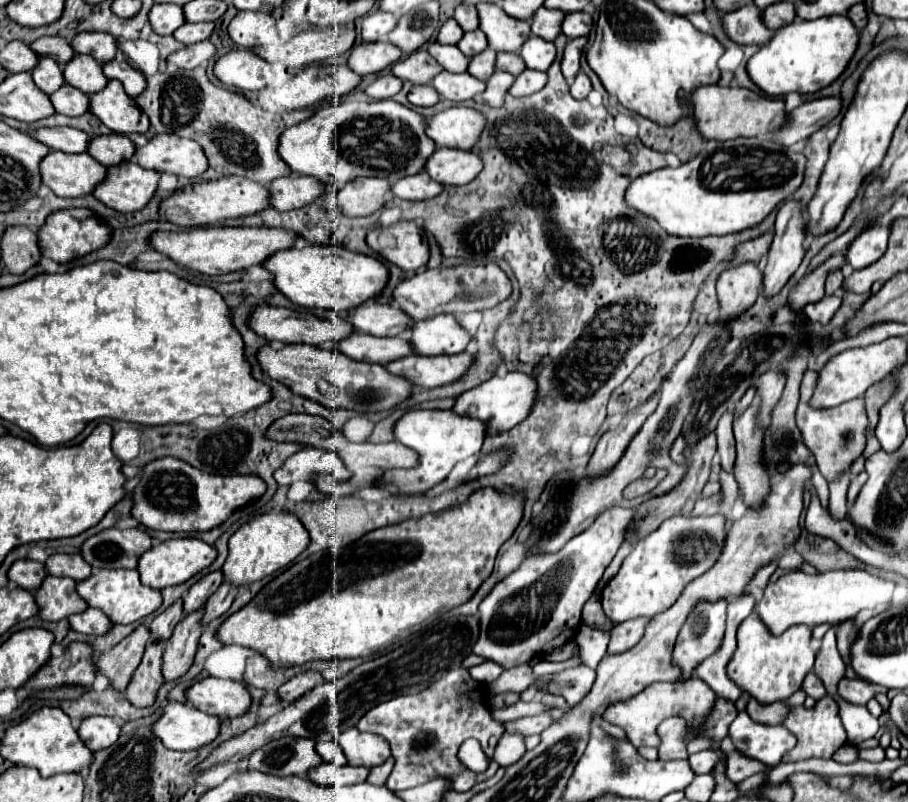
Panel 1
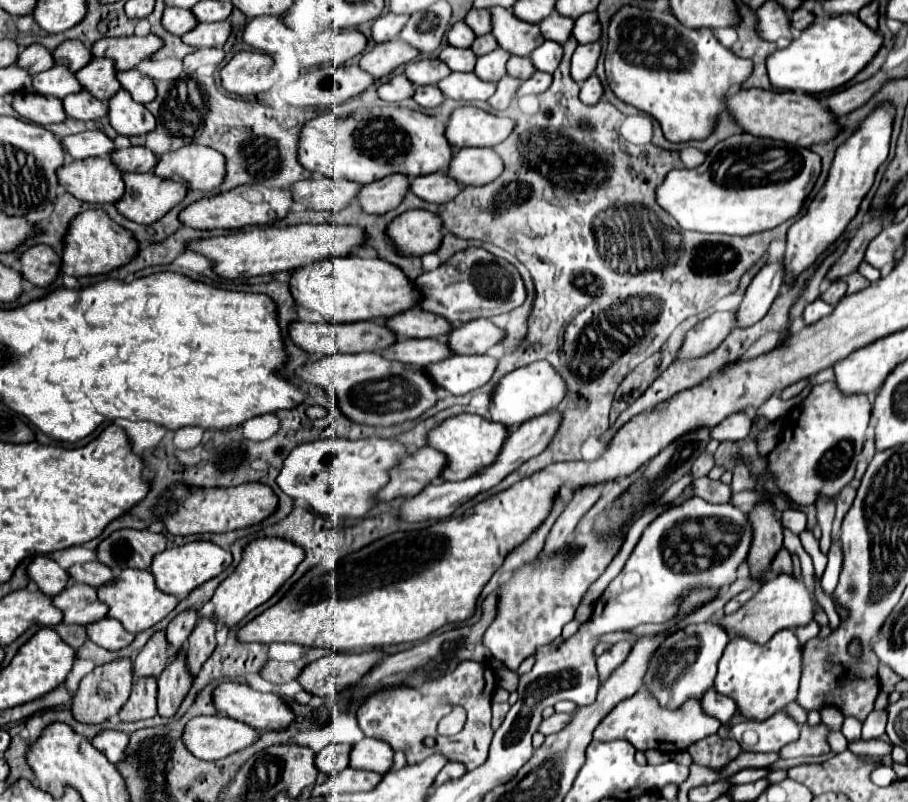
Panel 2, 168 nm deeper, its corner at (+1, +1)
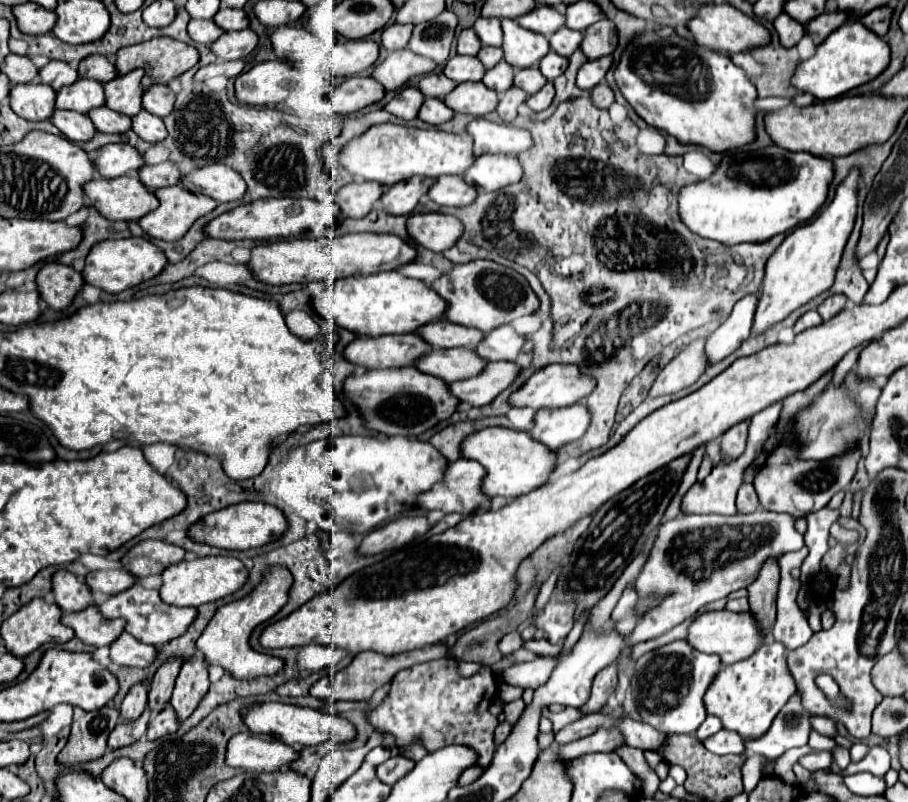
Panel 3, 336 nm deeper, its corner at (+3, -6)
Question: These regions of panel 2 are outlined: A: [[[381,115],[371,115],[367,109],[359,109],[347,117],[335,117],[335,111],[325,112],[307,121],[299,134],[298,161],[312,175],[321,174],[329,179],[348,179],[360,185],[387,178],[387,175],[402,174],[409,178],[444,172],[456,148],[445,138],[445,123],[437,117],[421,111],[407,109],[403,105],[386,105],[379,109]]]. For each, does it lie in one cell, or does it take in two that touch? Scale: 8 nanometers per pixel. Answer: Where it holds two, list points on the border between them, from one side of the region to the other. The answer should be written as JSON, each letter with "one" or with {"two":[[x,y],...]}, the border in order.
{"A":"one"}

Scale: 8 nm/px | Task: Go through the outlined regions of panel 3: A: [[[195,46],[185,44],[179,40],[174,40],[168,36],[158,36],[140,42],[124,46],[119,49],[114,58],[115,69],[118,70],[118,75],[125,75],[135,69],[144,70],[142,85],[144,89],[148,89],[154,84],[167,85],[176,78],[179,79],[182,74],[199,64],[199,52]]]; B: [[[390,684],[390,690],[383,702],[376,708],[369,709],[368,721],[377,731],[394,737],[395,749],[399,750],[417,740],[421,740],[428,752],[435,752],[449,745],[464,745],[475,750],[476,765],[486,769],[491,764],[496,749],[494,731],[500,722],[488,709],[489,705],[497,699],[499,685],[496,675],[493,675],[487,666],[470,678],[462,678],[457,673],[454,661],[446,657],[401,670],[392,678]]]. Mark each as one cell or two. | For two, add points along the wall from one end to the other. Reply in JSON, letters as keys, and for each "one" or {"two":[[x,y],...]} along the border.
{"A":"one","B":"one"}

